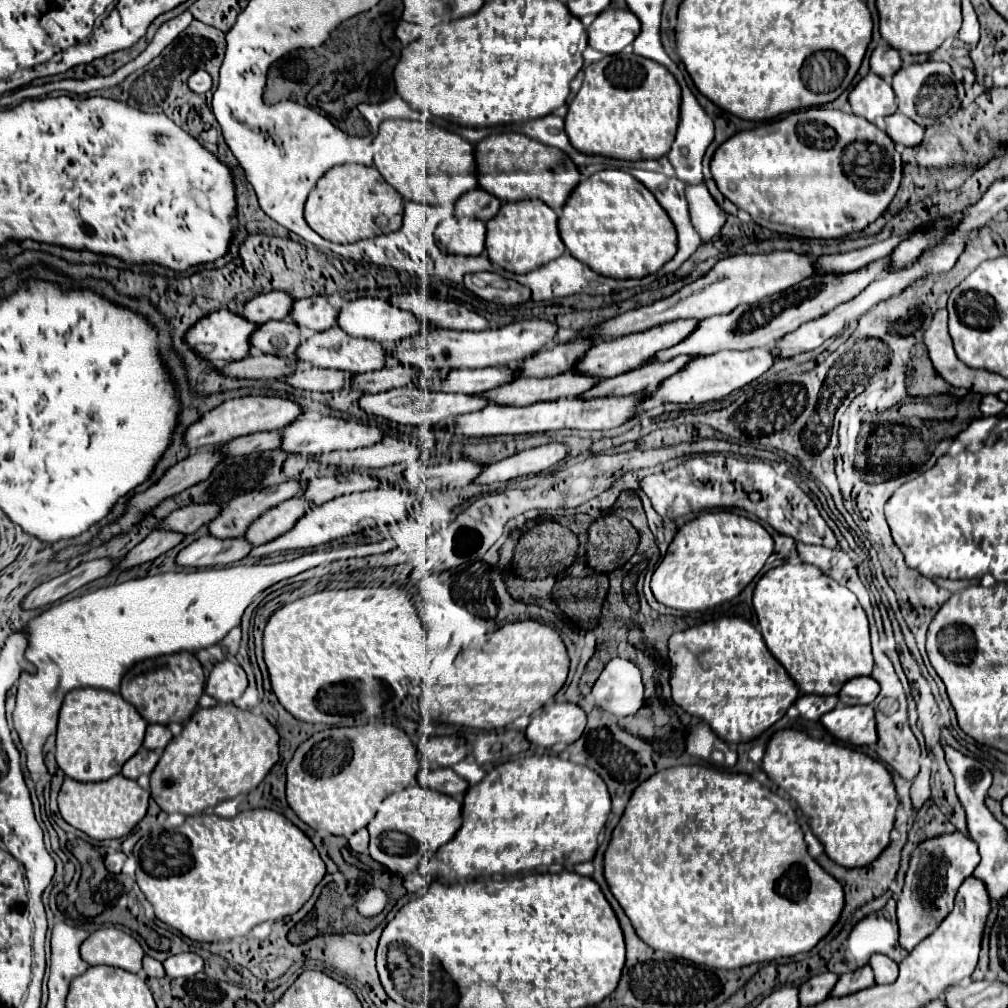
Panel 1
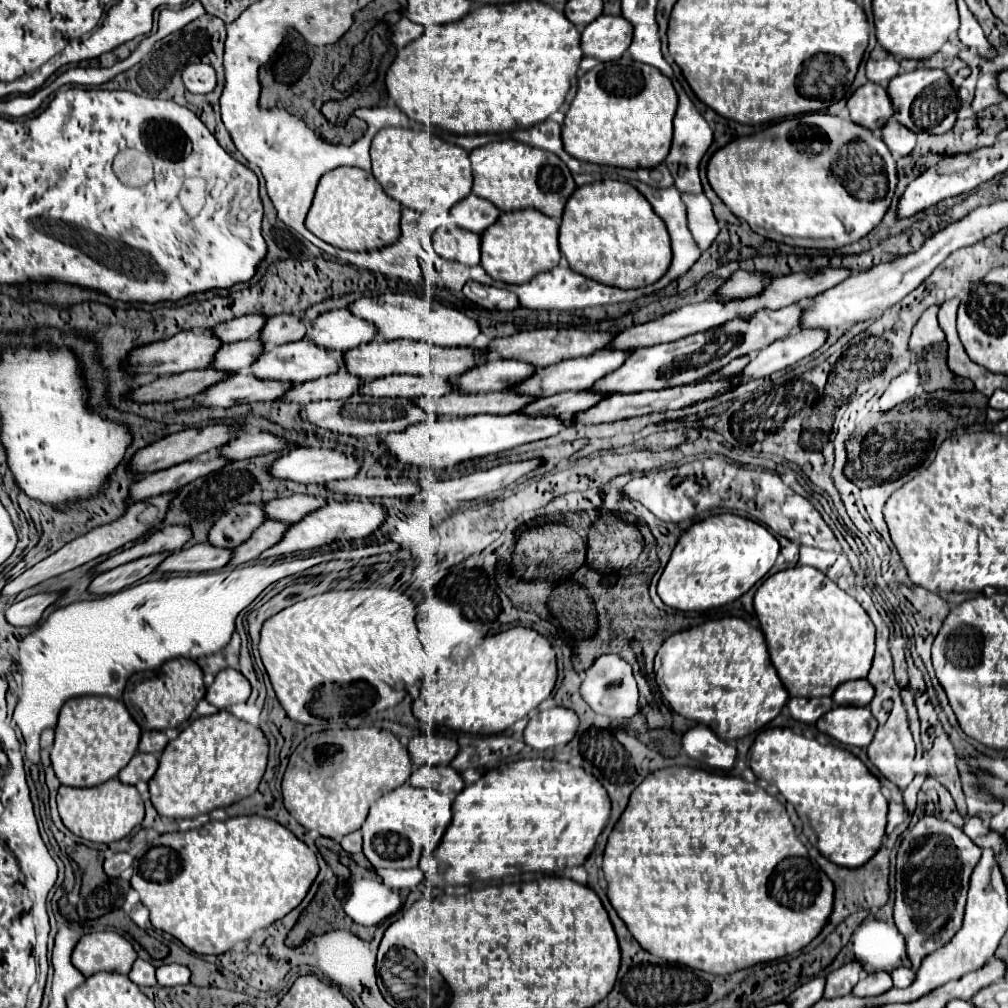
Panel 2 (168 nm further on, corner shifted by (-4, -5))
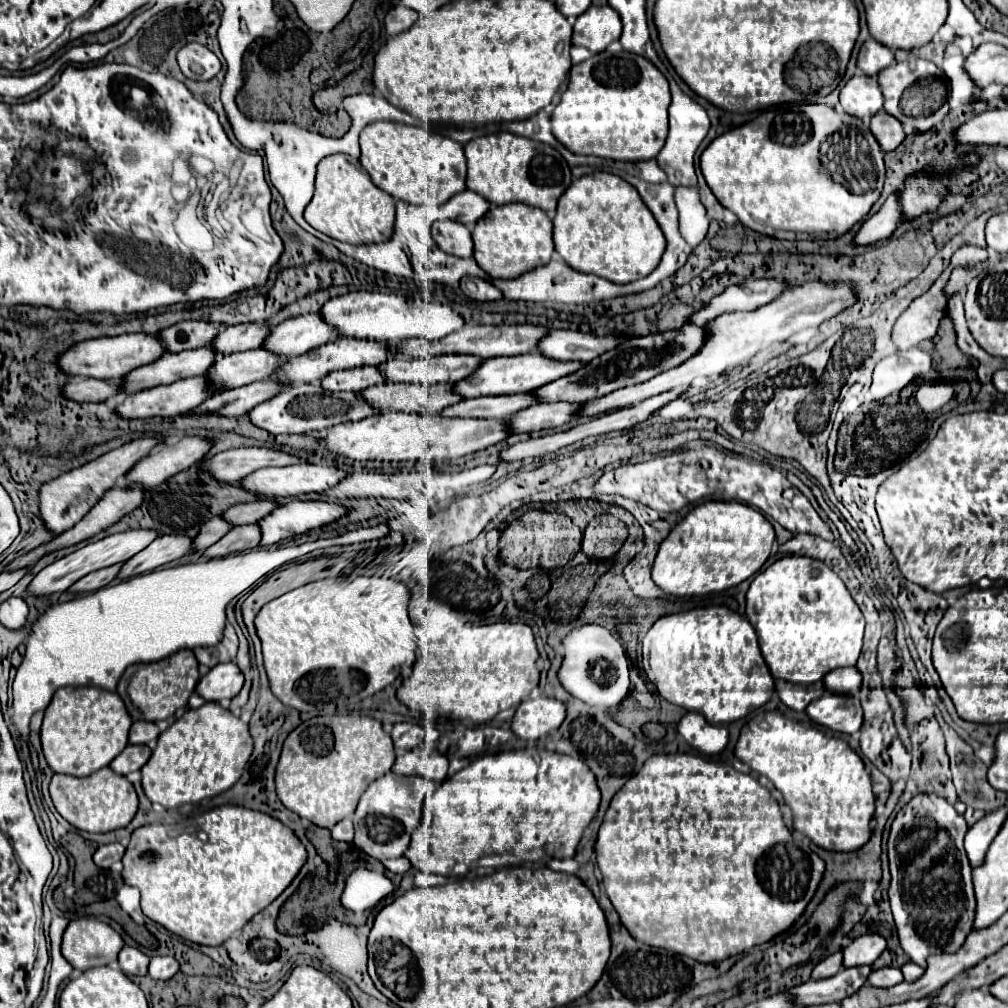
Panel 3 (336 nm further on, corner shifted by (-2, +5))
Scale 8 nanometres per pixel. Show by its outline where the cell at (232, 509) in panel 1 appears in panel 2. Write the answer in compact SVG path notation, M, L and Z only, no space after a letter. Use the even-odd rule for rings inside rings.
M249 503L249 505L235 505L229 509L209 531L209 543L215 547L235 549L237 545L245 543L251 533L265 521L265 505L263 503Z

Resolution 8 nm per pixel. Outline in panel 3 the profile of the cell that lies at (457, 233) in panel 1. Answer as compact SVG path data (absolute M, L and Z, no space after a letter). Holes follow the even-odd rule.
M435 221L431 227L435 243L449 255L455 257L471 257L473 255L473 241L471 233L463 223L451 221Z

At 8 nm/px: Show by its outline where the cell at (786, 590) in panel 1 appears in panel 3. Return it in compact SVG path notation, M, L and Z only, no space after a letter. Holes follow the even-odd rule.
M785 555L761 571L751 581L747 591L745 615L757 631L763 659L775 679L785 679L791 683L815 683L821 681L831 669L855 666L859 659L865 619L843 581L833 573L833 569L817 559Z

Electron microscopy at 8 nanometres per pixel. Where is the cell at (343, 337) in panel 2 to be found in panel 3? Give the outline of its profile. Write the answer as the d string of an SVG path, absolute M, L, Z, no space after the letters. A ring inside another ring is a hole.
M301 315L289 321L279 323L265 337L261 349L279 355L279 357L295 357L303 355L321 343L335 339L335 331L325 323L319 323L319 315Z

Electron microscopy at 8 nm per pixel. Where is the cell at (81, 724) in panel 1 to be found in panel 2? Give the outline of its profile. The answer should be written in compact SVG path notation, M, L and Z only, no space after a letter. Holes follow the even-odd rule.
M83 695L69 699L55 727L51 763L57 779L71 787L95 787L119 775L127 761L137 753L141 729L129 715L123 701L103 695Z

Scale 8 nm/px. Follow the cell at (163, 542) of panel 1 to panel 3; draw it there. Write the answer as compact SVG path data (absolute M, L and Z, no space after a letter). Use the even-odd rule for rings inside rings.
M121 563L115 565L115 567L107 567L107 569L103 569L103 571L95 571L95 573L91 573L91 575L85 575L85 577L79 579L77 583L73 583L73 585L69 587L69 591L71 591L71 593L91 593L91 591L97 591L97 589L109 585L111 581L115 581L119 569L121 569Z

